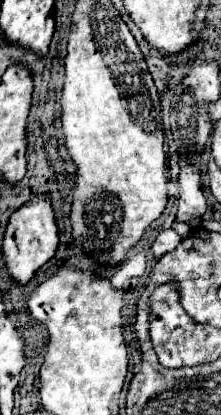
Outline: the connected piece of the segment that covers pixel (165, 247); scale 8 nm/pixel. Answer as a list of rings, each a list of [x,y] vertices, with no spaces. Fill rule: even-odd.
[[[170,228],[170,230],[162,230],[162,232],[156,236],[154,244],[152,244],[154,256],[156,256],[156,258],[160,258],[160,256],[164,256],[164,254],[172,252],[178,244],[180,244],[180,236],[178,236],[172,228]]]

